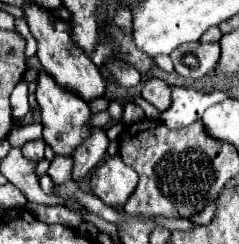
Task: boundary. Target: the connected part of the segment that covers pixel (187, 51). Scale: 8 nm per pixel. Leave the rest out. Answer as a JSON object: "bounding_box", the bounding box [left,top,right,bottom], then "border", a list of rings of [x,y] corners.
{"bounding_box":[171,42,219,78],"border":[[[187,42],[171,52],[171,60],[175,64],[175,72],[185,78],[203,78],[209,74],[219,62],[219,44],[203,44],[203,42]]]}

